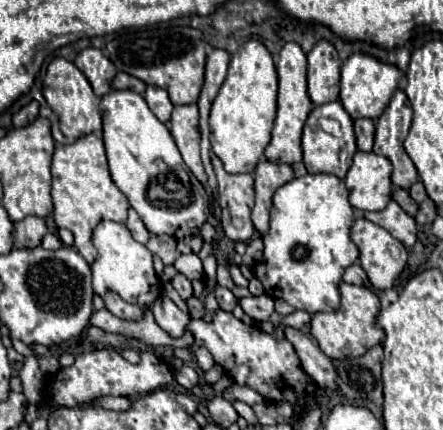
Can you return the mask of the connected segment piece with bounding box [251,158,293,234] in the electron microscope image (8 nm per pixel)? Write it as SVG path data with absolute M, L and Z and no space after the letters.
M263 158L257 164L253 176L255 176L255 208L251 212L251 220L257 232L265 234L269 230L269 210L273 194L279 186L293 180L293 168L289 164L273 164Z

